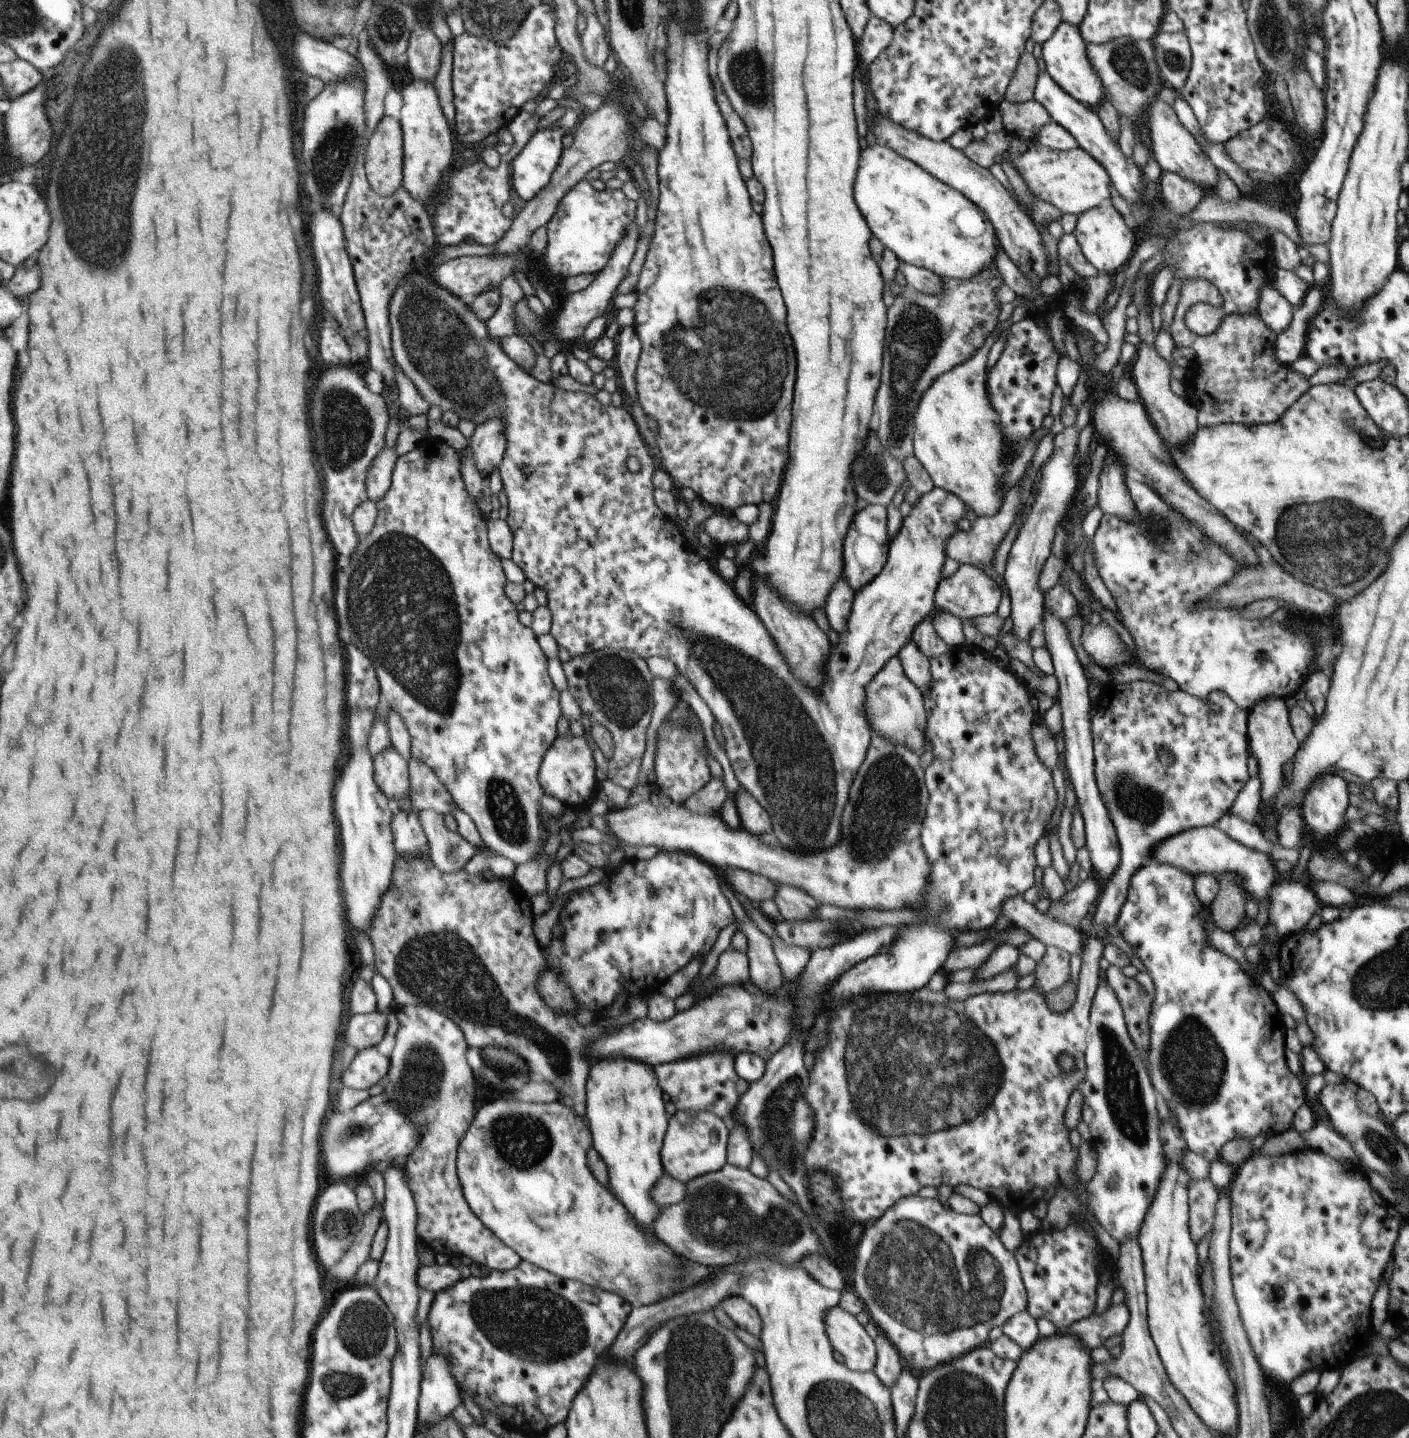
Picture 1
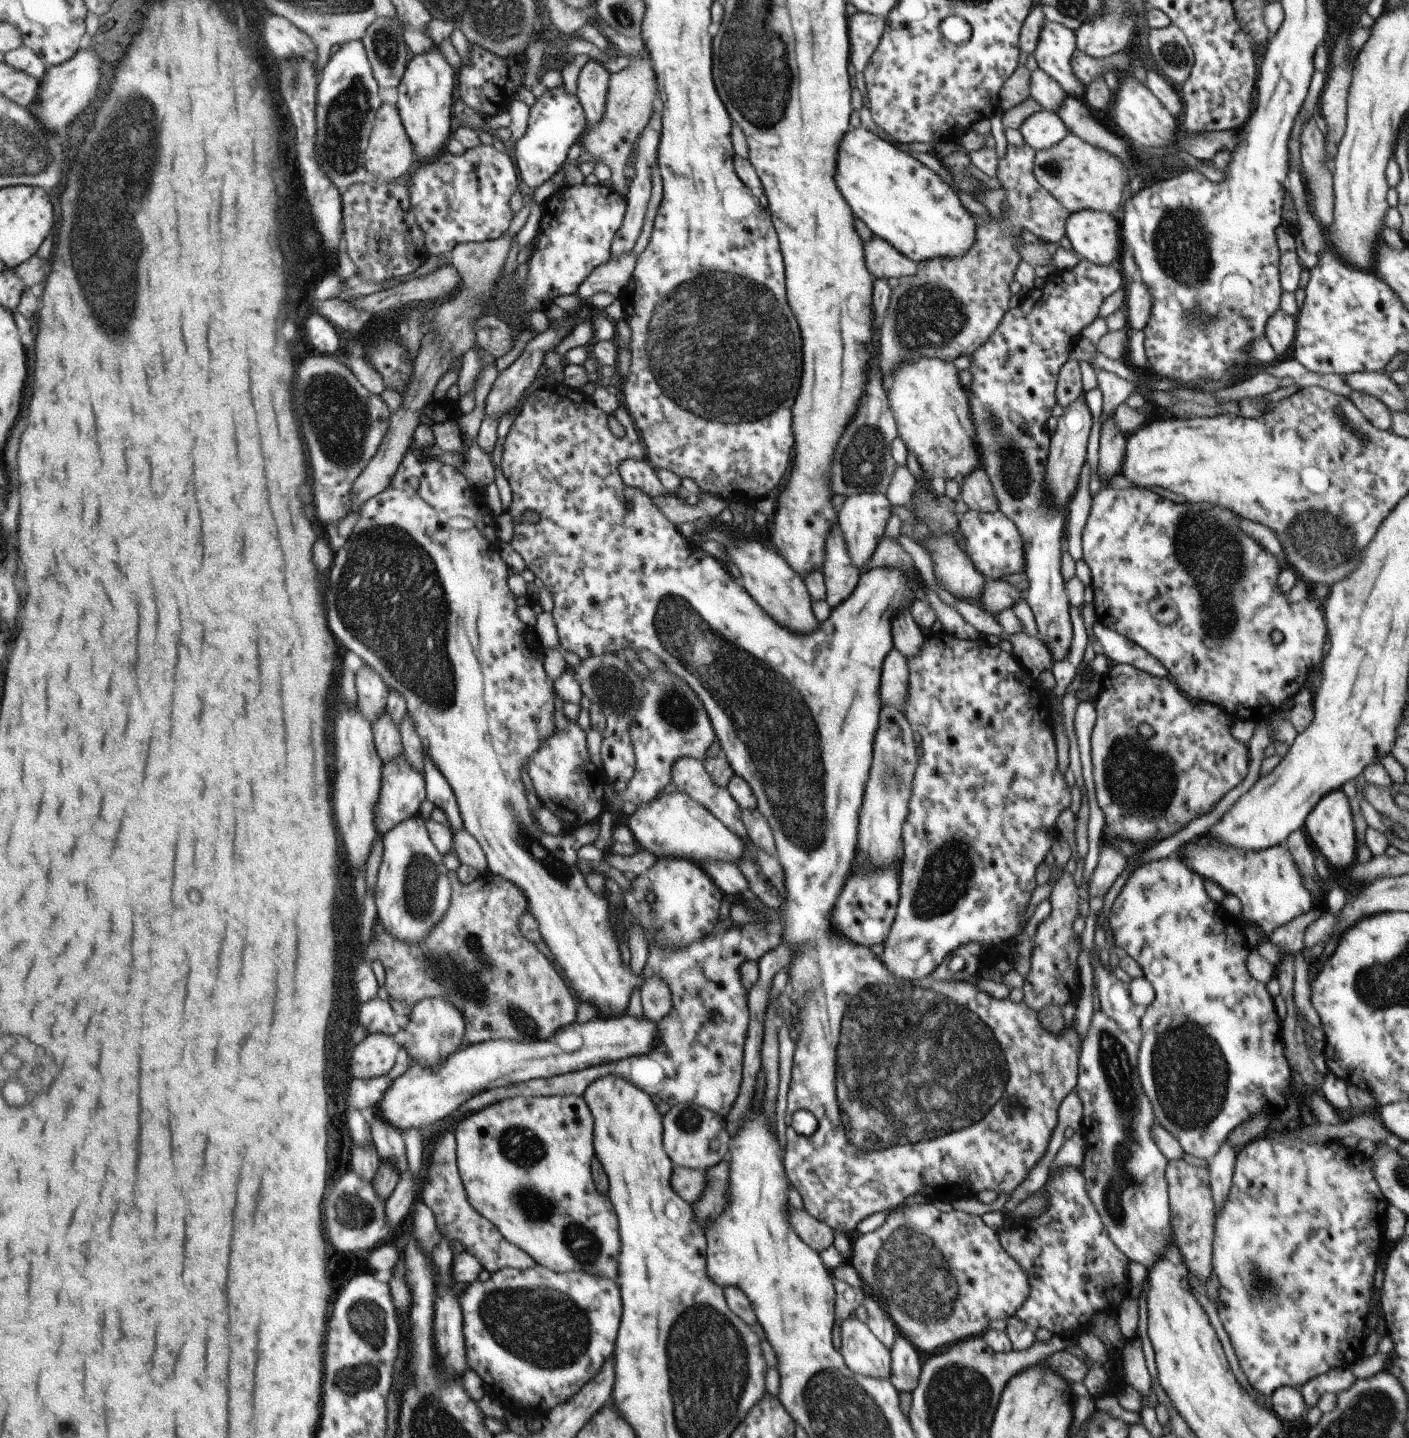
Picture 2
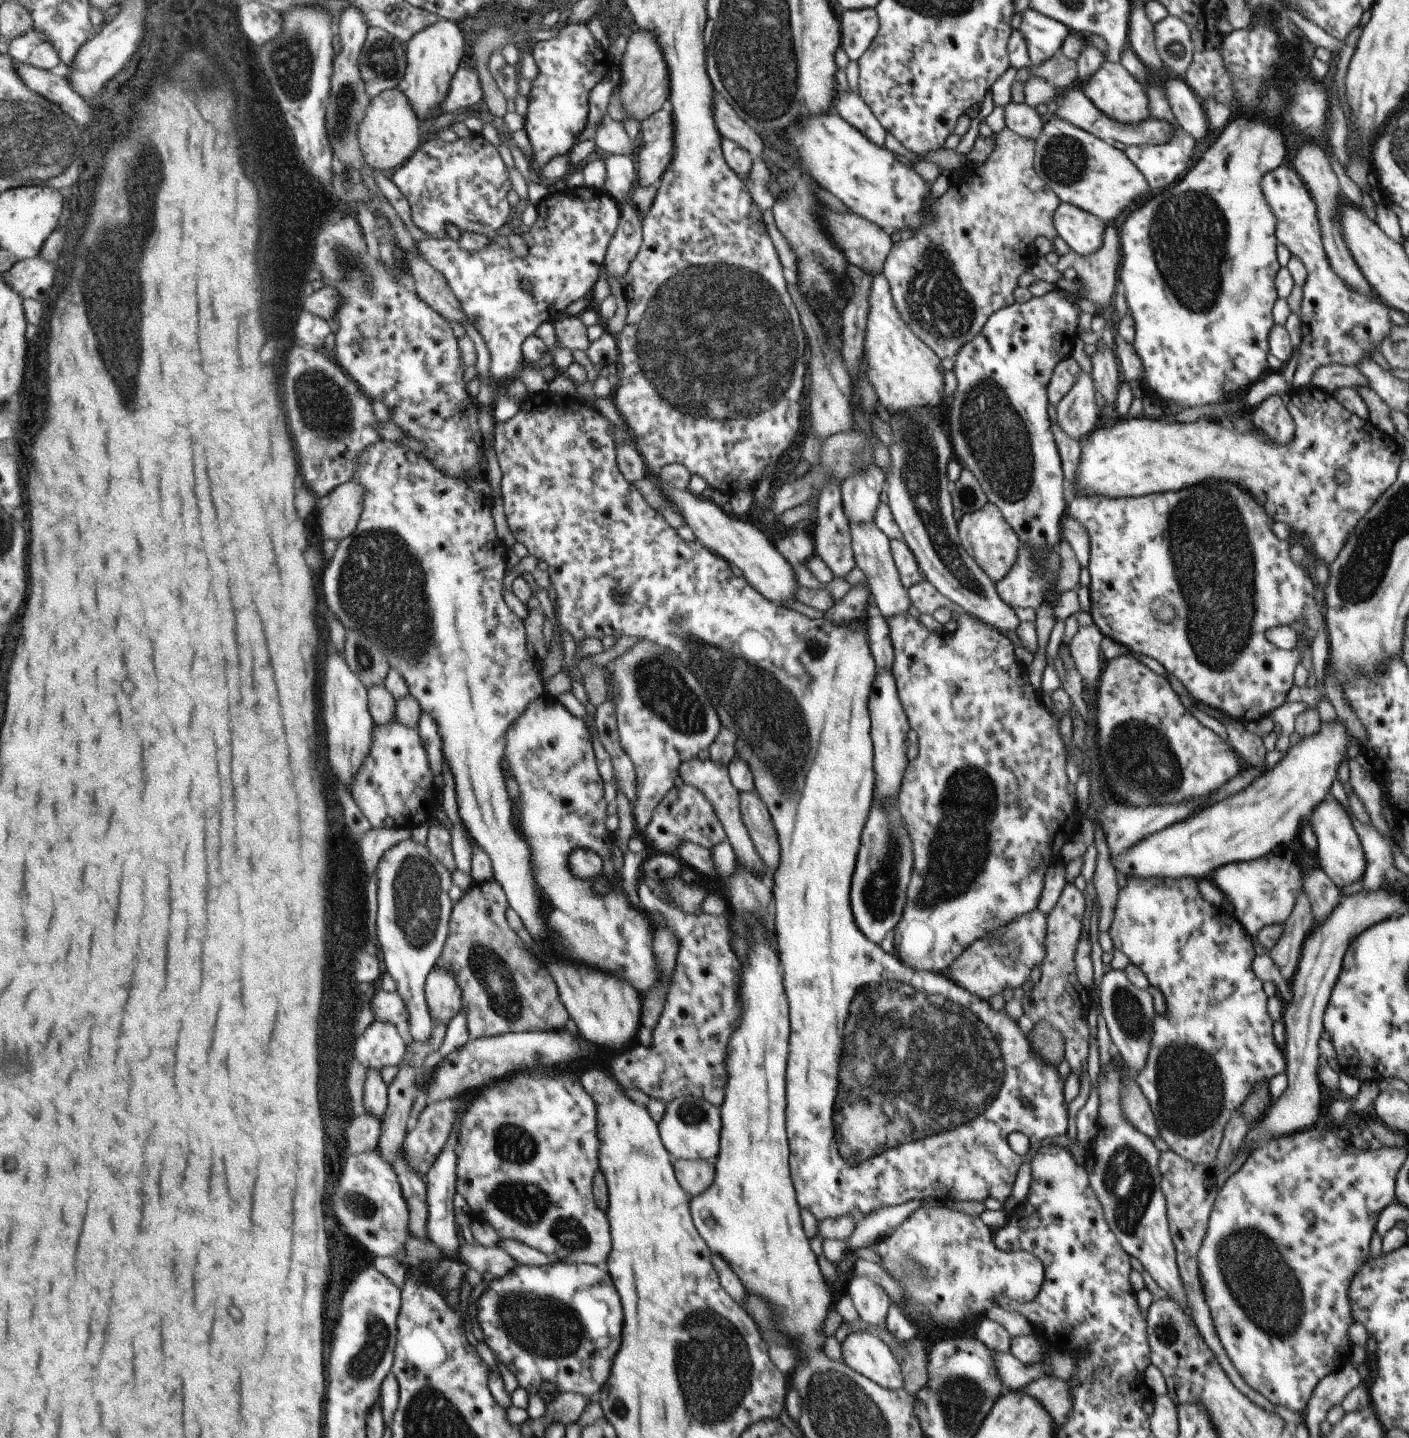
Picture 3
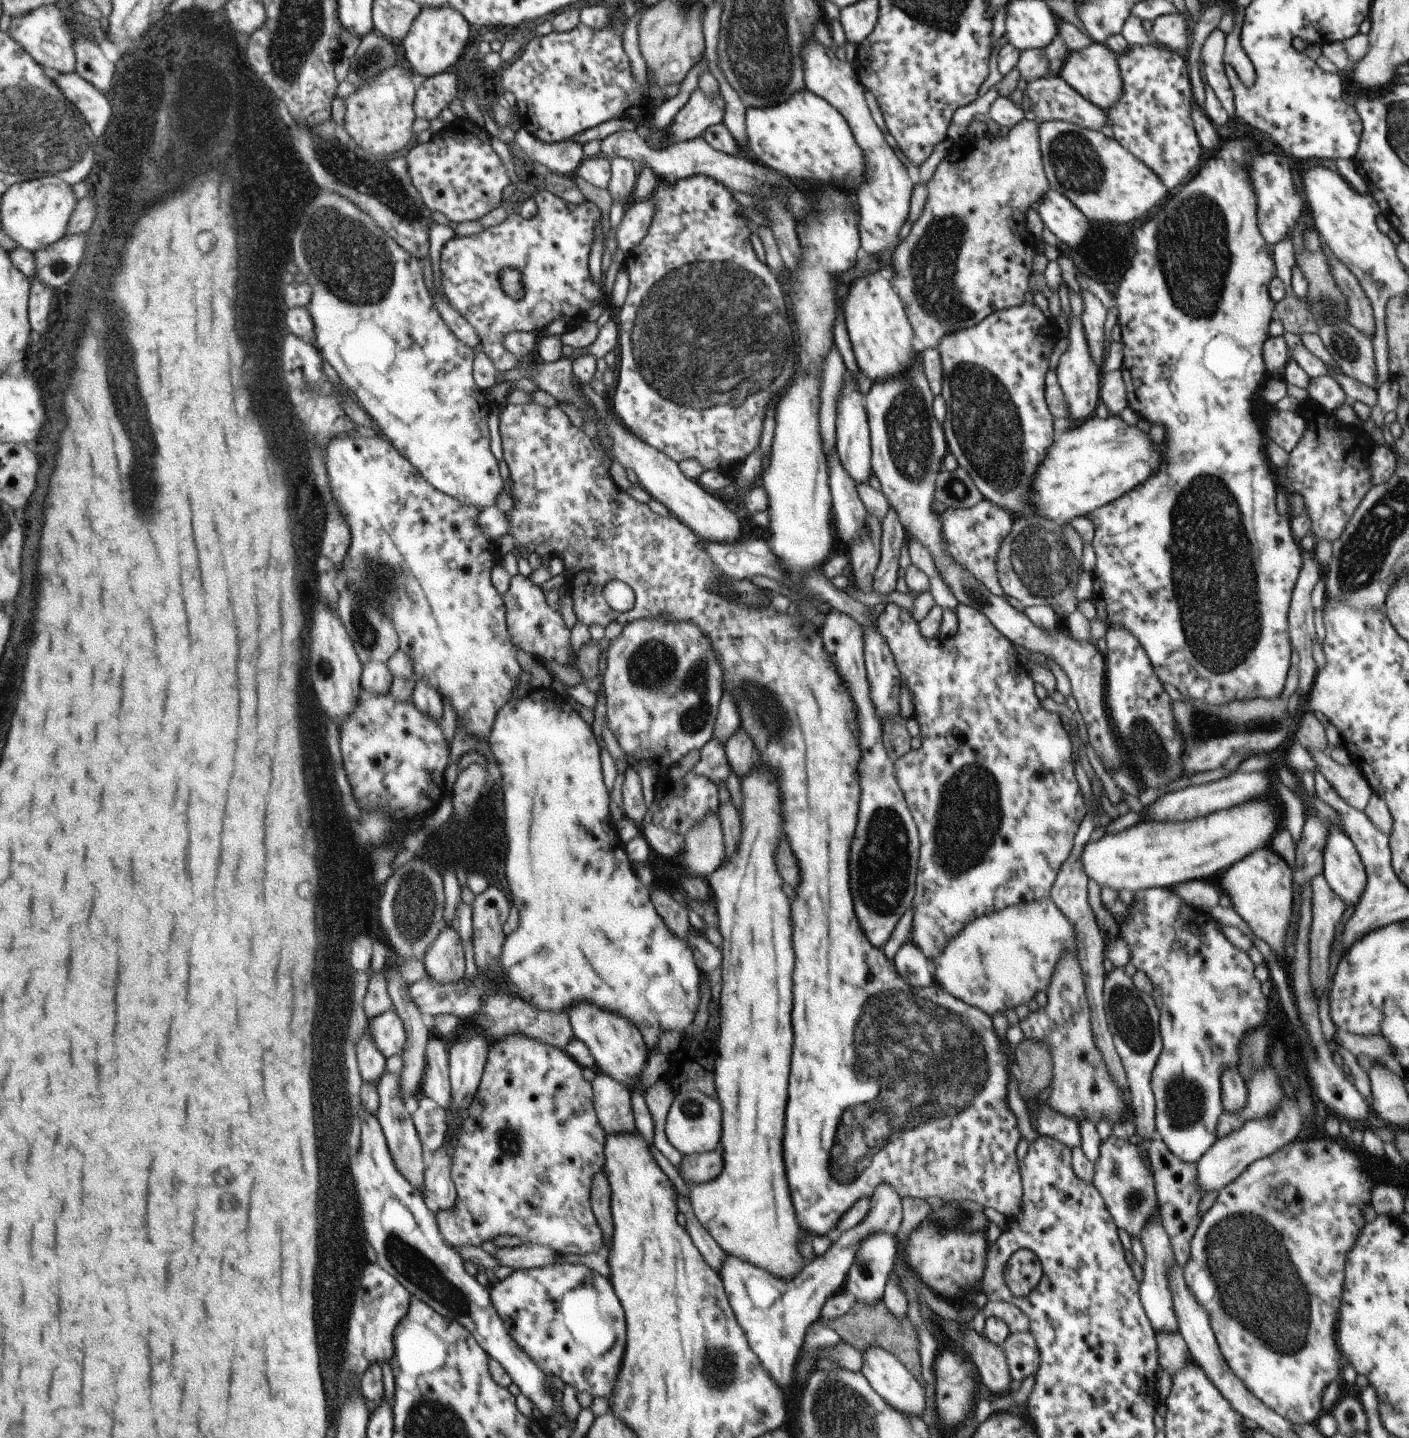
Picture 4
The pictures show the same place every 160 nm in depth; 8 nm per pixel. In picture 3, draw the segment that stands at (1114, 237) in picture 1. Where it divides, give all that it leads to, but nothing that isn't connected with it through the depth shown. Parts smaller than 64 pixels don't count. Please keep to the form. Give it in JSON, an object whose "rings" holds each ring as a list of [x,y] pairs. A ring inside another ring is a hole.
{"rings":[[[1060,202],[1052,223],[1061,240],[1079,256],[1089,256],[1101,248],[1106,225],[1090,212]]]}

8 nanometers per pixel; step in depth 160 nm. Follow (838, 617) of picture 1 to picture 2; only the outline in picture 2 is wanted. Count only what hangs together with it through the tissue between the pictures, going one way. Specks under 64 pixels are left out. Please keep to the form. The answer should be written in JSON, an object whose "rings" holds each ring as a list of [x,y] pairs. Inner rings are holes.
{"rings":[[[836,524],[825,540],[825,558],[821,574],[825,578],[825,602],[829,608],[835,608],[853,592],[860,573],[849,560],[846,546]]]}

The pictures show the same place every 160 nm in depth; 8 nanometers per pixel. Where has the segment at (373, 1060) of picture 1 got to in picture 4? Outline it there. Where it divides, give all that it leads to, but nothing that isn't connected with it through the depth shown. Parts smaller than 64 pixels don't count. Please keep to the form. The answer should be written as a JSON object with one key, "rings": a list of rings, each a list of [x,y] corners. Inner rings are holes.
{"rings":[[[397,1010],[386,1012],[368,1020],[370,1035],[386,1058],[401,1055],[406,1047],[407,1032],[404,1020]]]}

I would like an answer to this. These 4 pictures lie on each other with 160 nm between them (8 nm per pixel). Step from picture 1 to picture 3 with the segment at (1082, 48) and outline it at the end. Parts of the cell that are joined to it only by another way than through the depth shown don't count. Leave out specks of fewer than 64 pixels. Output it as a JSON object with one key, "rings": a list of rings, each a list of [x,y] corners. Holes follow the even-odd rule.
{"rings":[[[1029,8],[1016,17],[1015,27],[1023,35],[1033,65],[1049,60],[1060,50],[1063,39],[1070,33],[1060,22]]]}

